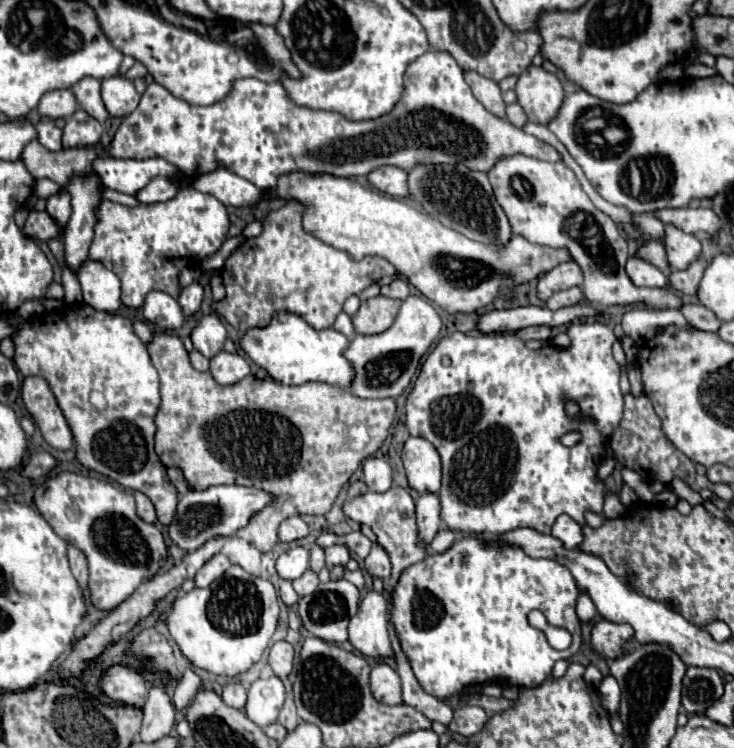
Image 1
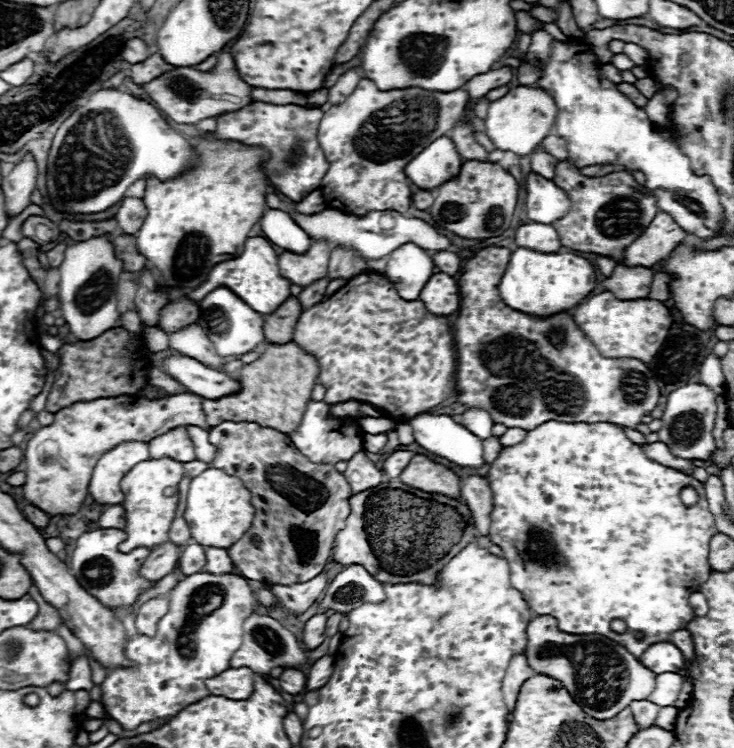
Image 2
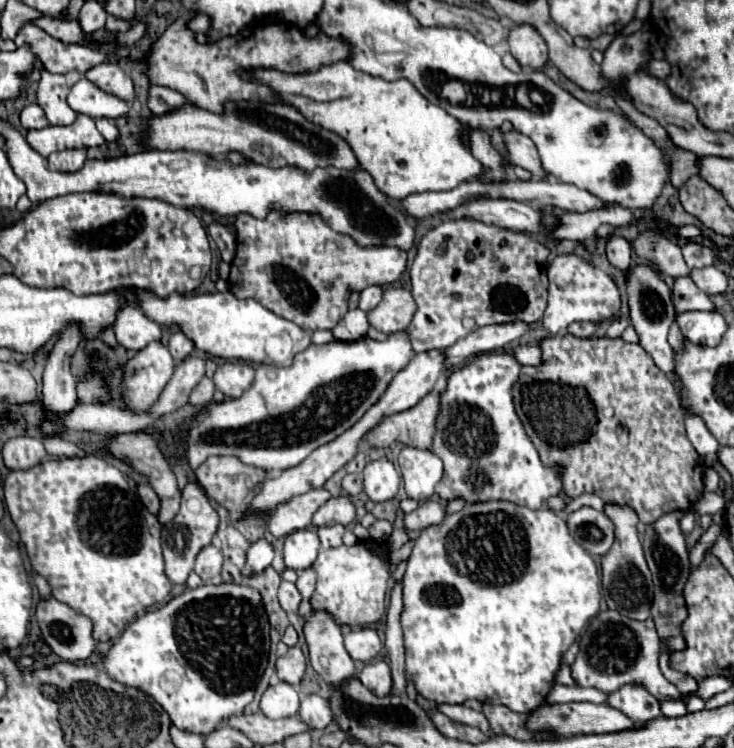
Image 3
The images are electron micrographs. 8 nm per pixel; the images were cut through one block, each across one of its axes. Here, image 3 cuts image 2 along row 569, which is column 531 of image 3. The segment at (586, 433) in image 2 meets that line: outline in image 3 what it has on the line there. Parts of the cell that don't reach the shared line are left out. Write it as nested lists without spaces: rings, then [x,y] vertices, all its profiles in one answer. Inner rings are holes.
[[[498,500],[468,504],[460,512],[446,516],[442,524],[422,530],[414,544],[414,550],[410,554],[410,560],[402,578],[402,592],[404,592],[404,608],[400,614],[400,624],[404,632],[404,646],[406,646],[406,670],[412,676],[418,694],[436,704],[460,704],[472,698],[482,704],[502,704],[502,706],[508,706],[512,712],[524,712],[524,714],[532,712],[534,708],[546,702],[546,696],[554,684],[554,676],[560,668],[562,654],[576,642],[582,628],[600,610],[600,576],[598,576],[596,562],[570,536],[564,516],[550,508],[530,510],[512,502],[498,502]]]

